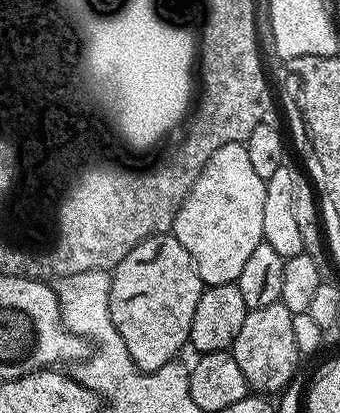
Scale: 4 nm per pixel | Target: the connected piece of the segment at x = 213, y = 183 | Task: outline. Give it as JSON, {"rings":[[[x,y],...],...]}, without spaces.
{"rings":[[[226,143],[202,167],[192,190],[180,205],[170,233],[190,251],[205,286],[231,285],[242,275],[246,259],[262,244],[262,211],[266,204],[265,181],[255,173],[243,143]]]}

